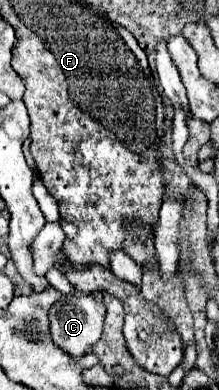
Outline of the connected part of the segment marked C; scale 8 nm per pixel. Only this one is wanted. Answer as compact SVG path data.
M71 293L63 295L49 311L51 321L51 337L57 347L61 347L71 357L85 355L93 343L99 341L101 329L103 329L103 317L105 317L105 305L95 301L95 297L89 293Z

